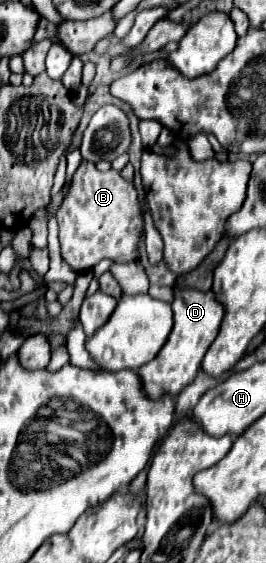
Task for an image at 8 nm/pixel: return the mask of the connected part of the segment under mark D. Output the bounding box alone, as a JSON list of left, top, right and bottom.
[139,286,225,398]

